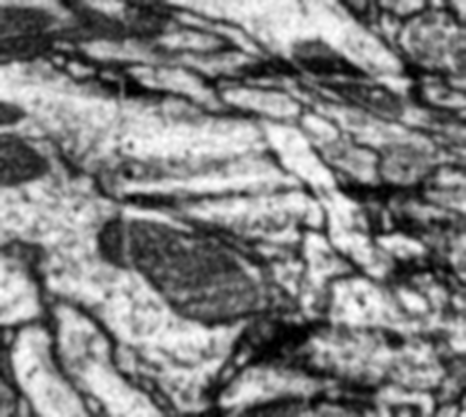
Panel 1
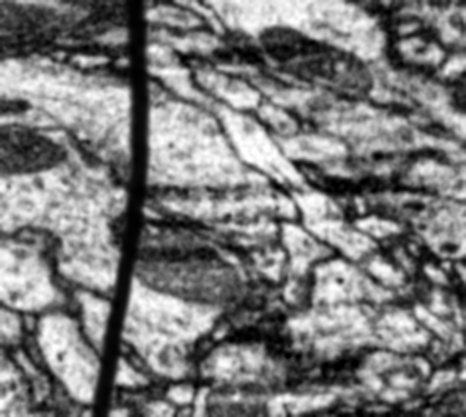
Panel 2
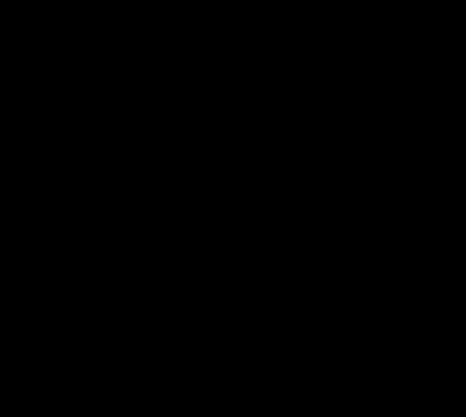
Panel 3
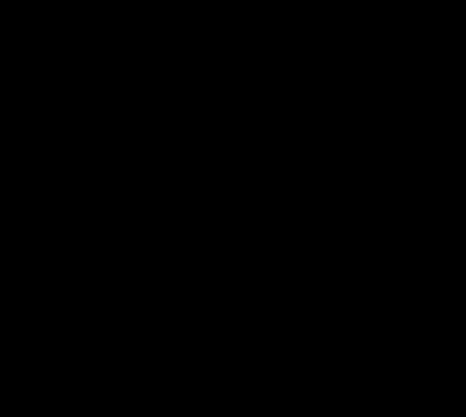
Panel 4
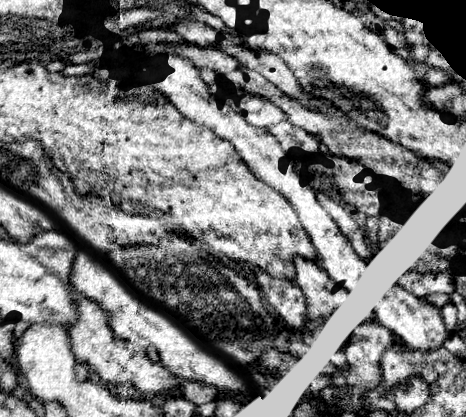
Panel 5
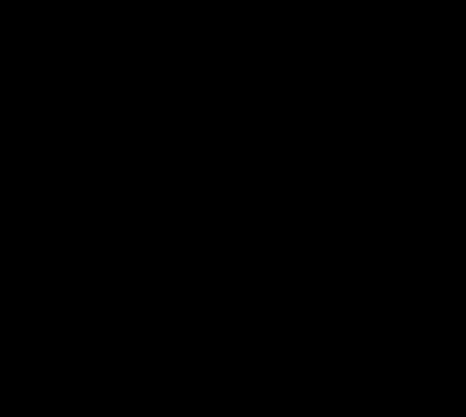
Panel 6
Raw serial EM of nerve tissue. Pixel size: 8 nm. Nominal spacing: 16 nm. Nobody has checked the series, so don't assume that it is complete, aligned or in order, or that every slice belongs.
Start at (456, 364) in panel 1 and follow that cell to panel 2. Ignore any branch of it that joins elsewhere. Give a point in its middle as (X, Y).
(450, 340)

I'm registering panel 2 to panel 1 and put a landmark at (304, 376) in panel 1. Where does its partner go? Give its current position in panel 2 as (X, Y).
(280, 359)

